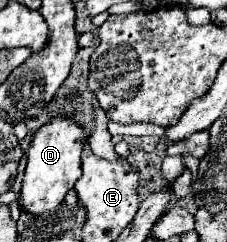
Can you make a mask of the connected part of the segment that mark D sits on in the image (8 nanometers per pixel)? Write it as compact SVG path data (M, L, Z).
M58 116L46 122L32 138L28 150L28 164L24 170L24 180L20 188L20 206L24 212L38 216L42 212L54 210L68 190L74 188L76 180L80 178L80 156L84 150L82 130L72 120Z

